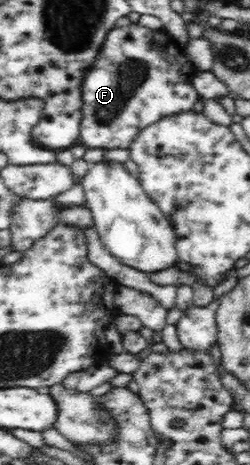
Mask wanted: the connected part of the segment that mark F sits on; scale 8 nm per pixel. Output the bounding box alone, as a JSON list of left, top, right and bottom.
[79,23,200,149]

